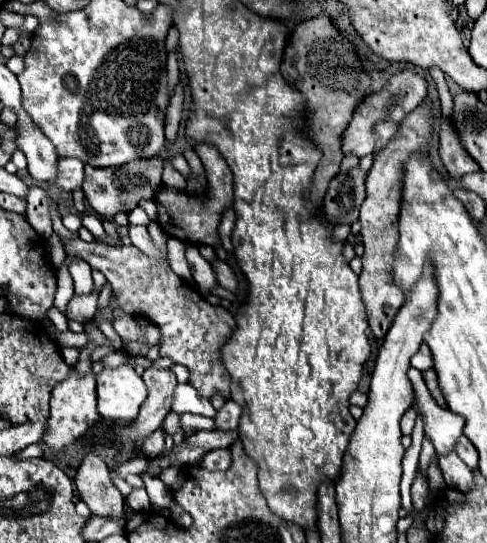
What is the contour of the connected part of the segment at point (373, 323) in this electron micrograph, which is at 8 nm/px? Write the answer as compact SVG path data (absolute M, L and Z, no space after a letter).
M423 101L417 109L411 111L409 117L403 119L401 129L397 133L397 139L389 143L377 157L367 173L365 187L367 187L367 197L361 205L361 237L363 237L363 271L359 275L359 287L361 287L361 297L367 309L369 317L369 327L377 339L383 339L399 311L399 307L405 303L405 297L401 289L393 283L393 253L397 249L397 213L399 213L399 203L401 203L401 179L403 179L403 165L407 157L425 147L429 137L431 137L431 123L429 123L429 113L431 113L431 103Z

